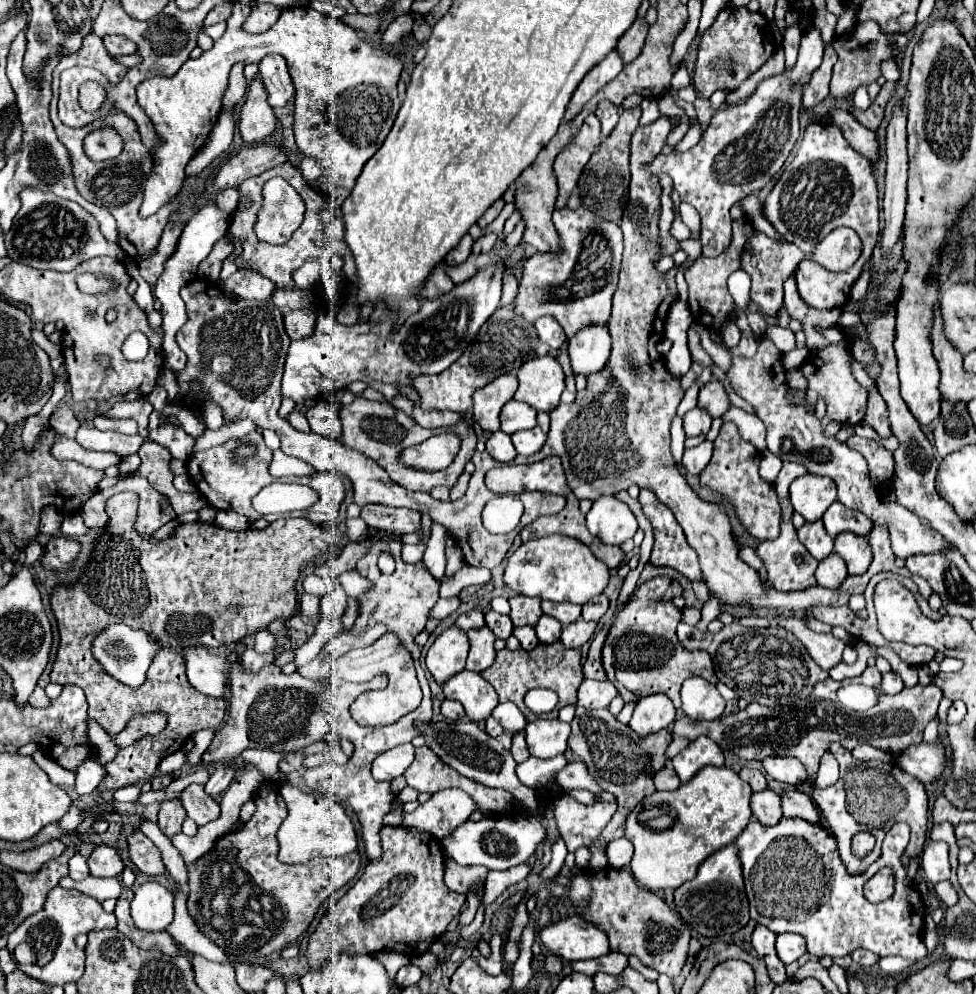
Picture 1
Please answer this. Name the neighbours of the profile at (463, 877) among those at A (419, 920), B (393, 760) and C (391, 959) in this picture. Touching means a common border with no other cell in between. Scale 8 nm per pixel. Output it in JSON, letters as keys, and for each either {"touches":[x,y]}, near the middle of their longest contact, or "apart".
{"A":{"touches":[447,885]},"B":"apart","C":"apart"}

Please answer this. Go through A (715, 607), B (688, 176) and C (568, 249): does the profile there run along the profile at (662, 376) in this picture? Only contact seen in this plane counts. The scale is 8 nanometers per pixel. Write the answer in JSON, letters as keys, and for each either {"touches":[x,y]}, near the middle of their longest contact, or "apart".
{"A":{"touches":[718,599]},"B":{"touches":[650,162]},"C":{"touches":[610,306]}}

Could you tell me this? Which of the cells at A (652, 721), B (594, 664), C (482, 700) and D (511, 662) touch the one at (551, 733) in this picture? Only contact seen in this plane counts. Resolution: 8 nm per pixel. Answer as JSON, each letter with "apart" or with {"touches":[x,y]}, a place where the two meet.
{"A":"apart","B":"apart","C":"apart","D":{"touches":[542,718]}}

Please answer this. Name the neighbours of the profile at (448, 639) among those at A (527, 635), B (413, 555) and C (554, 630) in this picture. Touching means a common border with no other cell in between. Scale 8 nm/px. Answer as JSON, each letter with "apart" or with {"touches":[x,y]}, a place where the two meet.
{"A":"apart","B":"apart","C":"apart"}

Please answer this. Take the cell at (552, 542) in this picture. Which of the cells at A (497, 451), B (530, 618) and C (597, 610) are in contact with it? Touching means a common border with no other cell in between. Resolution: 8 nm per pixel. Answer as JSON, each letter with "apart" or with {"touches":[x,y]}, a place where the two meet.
{"A":"apart","B":{"touches":[529,595]},"C":{"touches":[592,598]}}

